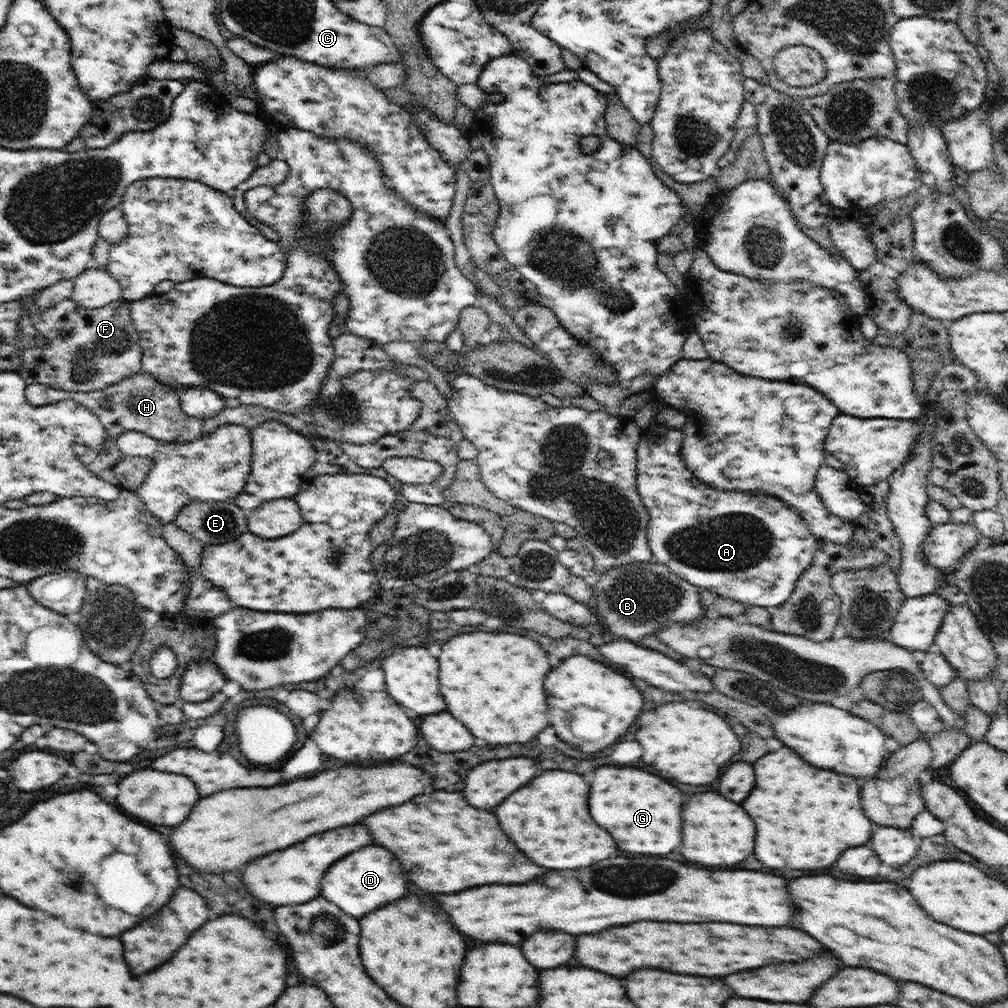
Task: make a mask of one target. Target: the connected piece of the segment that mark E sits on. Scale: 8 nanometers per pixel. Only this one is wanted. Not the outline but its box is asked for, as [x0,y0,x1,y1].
[175,500,248,544]

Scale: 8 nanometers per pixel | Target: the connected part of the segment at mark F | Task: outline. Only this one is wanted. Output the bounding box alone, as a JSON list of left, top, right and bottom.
[18,298,142,392]

